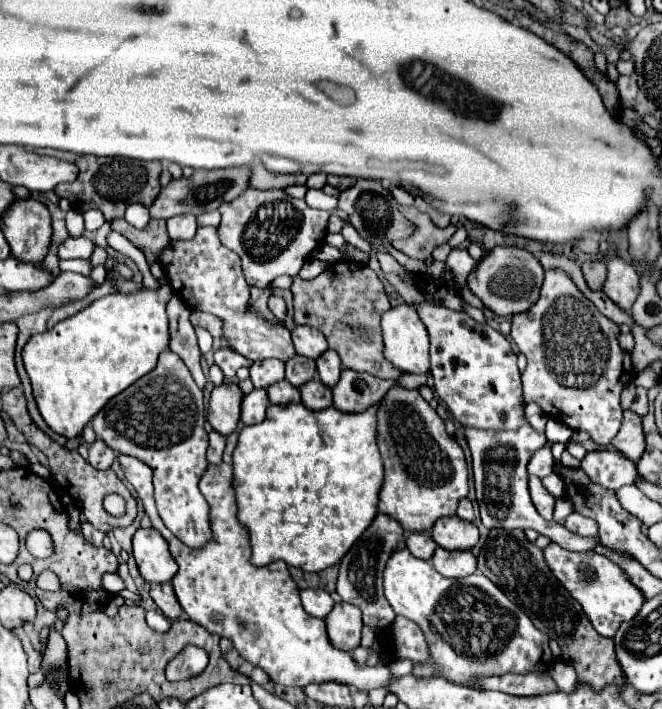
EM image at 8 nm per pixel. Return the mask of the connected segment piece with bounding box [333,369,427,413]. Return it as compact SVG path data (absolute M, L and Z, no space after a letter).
M343 369L339 383L333 387L333 405L345 413L359 413L379 403L393 385L419 389L427 385L427 375L401 375L399 379L377 379L369 373Z

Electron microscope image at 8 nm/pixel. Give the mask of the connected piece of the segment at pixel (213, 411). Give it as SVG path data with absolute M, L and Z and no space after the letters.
M223 383L213 389L211 399L209 399L207 421L217 433L229 435L237 429L239 413L241 413L241 399L243 399L243 393L239 385L235 383Z

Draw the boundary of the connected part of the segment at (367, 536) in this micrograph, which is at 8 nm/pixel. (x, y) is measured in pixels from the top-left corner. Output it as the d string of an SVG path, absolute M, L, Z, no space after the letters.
M379 513L369 529L353 543L353 547L345 553L339 565L339 579L337 579L337 593L345 603L357 605L363 613L363 623L375 631L379 639L387 639L391 635L391 623L395 619L395 613L389 605L389 601L383 595L383 569L387 559L405 547L403 529L397 521L391 517L385 517Z

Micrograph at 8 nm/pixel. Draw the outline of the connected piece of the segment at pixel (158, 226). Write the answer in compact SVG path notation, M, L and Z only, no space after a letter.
M115 219L111 221L111 229L125 235L133 245L145 249L147 253L157 253L157 249L165 247L169 241L165 221L161 219L151 219L145 229L135 229L125 219Z

